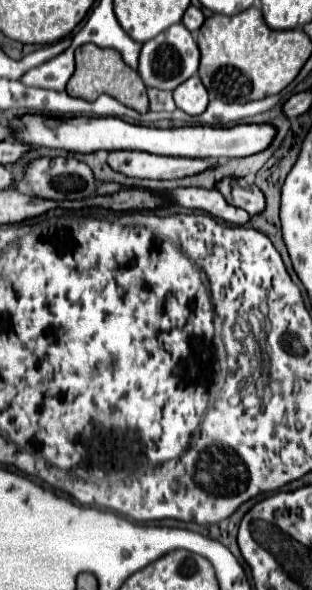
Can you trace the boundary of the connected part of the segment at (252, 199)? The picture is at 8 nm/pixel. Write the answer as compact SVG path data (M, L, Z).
M226 177L222 179L216 189L236 207L242 207L244 211L248 211L250 215L258 215L264 211L266 207L266 197L262 195L262 191L256 185L246 183L244 179L232 179Z

